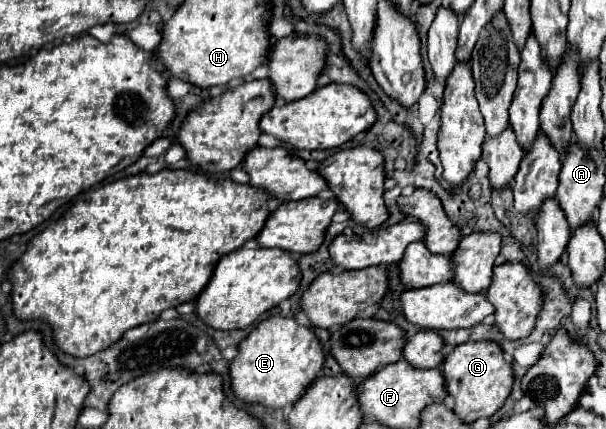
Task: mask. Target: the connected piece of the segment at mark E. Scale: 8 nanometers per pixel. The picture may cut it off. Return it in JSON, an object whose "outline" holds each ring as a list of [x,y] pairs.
{"outline":[[[271,316],[239,344],[239,356],[231,362],[231,386],[241,400],[285,408],[287,404],[295,404],[309,384],[319,378],[323,364],[325,350],[307,326],[301,326],[291,316]]]}

